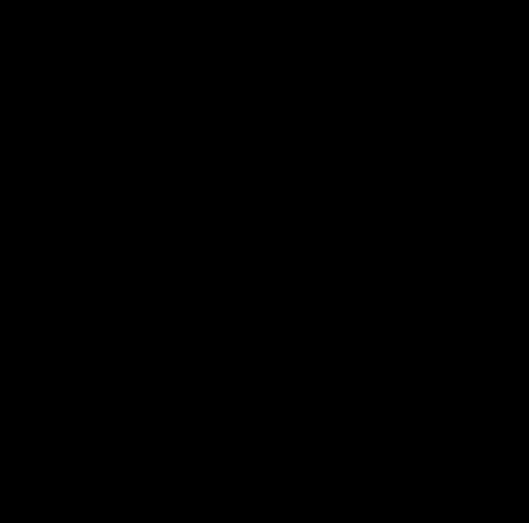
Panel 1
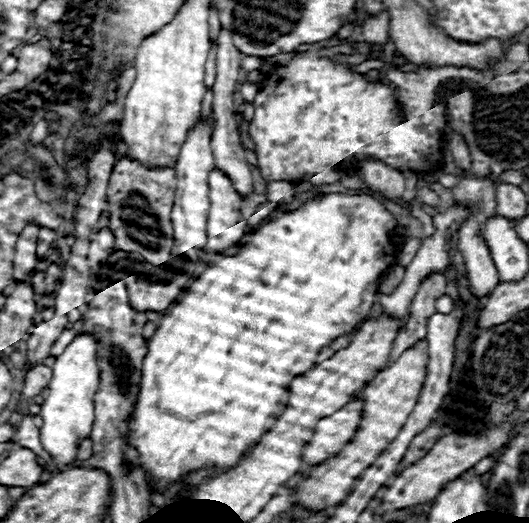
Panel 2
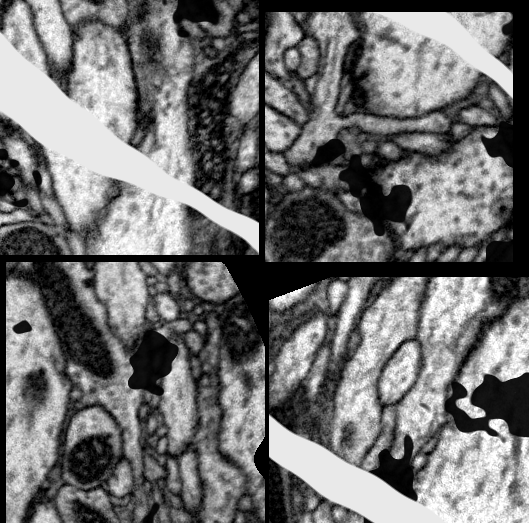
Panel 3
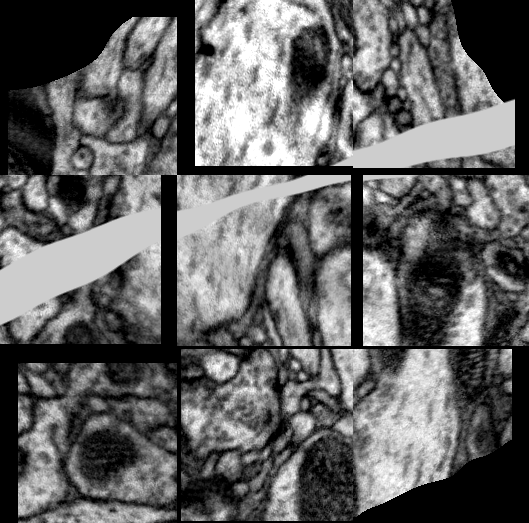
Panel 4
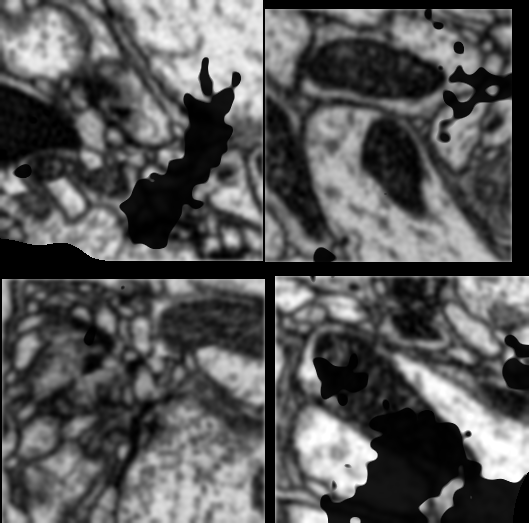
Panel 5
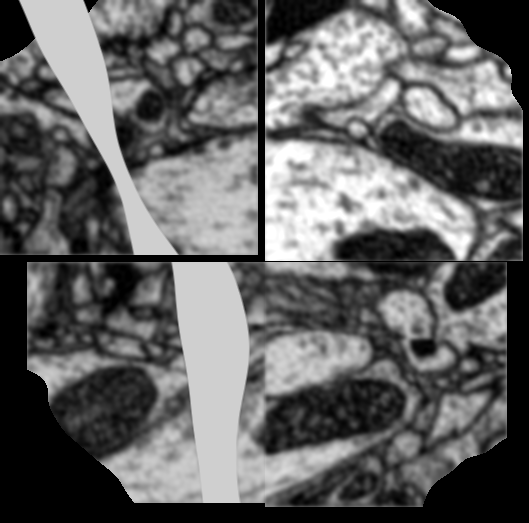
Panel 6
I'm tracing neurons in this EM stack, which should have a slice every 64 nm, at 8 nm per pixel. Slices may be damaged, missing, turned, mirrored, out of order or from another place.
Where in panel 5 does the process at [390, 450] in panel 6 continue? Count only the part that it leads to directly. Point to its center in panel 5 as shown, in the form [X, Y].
[347, 309]

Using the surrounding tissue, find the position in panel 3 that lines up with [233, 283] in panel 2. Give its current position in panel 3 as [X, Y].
[17, 464]

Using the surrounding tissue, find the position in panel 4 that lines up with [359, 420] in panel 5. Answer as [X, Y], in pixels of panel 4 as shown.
[402, 278]

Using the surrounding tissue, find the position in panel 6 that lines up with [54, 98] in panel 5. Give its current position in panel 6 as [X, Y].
[292, 47]

